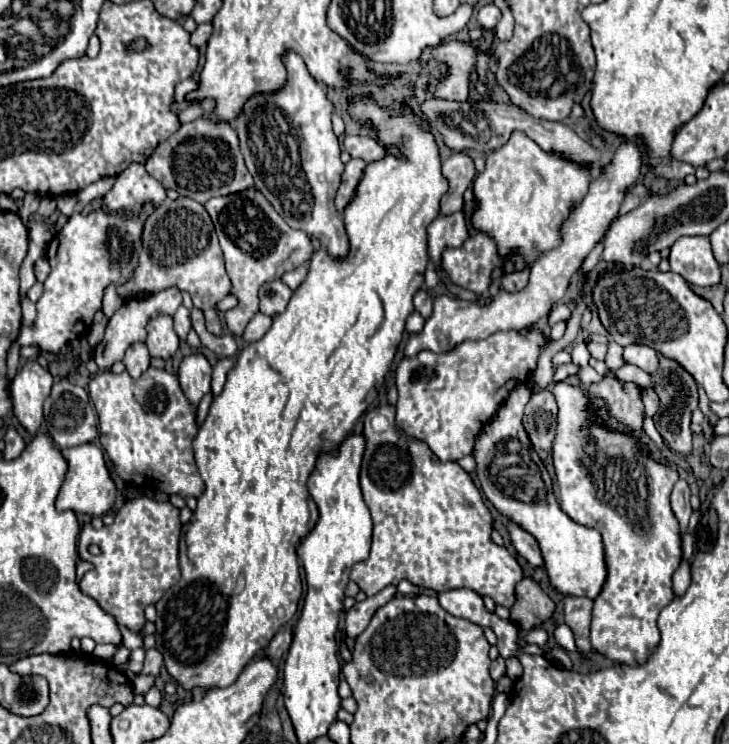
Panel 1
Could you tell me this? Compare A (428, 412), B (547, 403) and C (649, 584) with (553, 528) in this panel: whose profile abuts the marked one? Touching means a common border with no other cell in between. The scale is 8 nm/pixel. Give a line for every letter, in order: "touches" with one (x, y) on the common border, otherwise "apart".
A: touches (495, 413)
B: touches (523, 425)
C: touches (591, 528)

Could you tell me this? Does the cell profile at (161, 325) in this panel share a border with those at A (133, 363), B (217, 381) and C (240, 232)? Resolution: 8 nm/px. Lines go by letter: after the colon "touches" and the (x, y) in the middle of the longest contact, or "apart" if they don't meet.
A: touches (147, 349)
B: apart
C: apart

